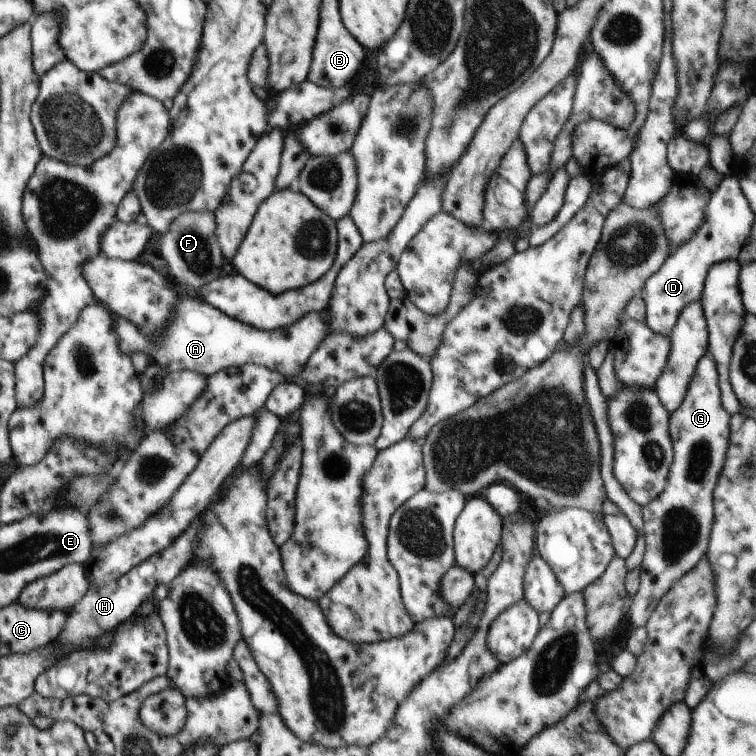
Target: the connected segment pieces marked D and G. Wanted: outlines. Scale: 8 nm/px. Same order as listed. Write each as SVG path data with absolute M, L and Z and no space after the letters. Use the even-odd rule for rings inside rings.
M733 174L724 176L718 188L712 190L711 194L704 210L704 220L698 230L686 244L668 255L642 288L646 310L644 321L654 332L669 335L680 318L680 312L688 304L701 300L708 270L718 262L737 260L744 242L749 237L754 214L740 188L738 178Z
M706 354L696 365L680 408L670 415L674 462L670 466L668 482L664 492L641 510L646 547L640 588L629 606L630 620L635 628L646 626L664 594L690 572L708 550L715 517L713 492L726 462L730 434L731 415L722 406L718 383L716 362Z

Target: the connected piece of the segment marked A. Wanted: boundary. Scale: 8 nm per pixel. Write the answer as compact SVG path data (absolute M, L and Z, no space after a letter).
M184 298L172 308L166 326L162 326L160 336L148 338L140 332L140 327L128 319L113 316L116 334L120 338L120 350L124 354L142 352L151 364L156 364L164 372L182 372L192 370L209 377L215 372L244 364L258 364L270 370L280 372L286 378L296 376L312 352L330 334L328 312L310 312L294 322L288 328L278 330L260 330L240 320L230 318L225 312L214 308L208 302L199 302L194 298Z

